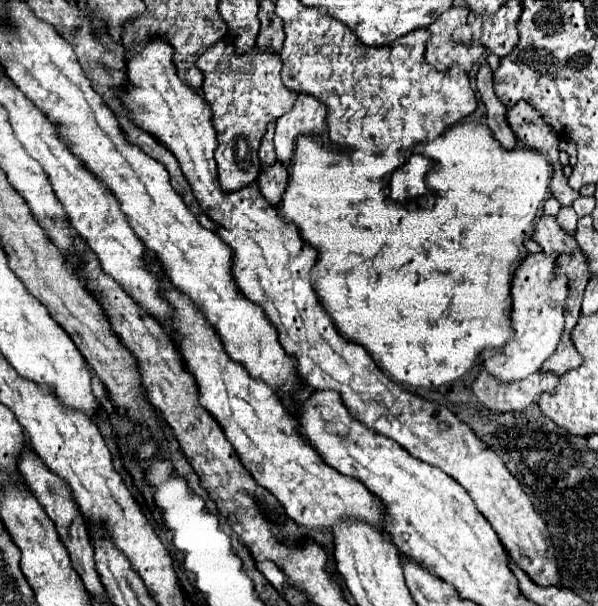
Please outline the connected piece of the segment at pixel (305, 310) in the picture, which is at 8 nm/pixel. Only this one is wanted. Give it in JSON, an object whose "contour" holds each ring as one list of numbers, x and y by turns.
{"contour":[[151,40,143,52,131,56,127,60,127,86,121,100,129,108,133,122,159,138,179,160,201,210,221,226,217,234,235,252,235,278,241,292,251,302,263,306,265,316,277,326,281,346,287,354,297,358,299,374,315,390,339,392,349,414,363,426,393,438,413,458,437,466,455,478,499,534,499,540,509,550,515,564,527,570,541,586,561,584,547,526,533,510,517,478,507,472,503,460,499,460,499,456,495,456,495,452,491,452,453,412,433,400,409,394,393,380,387,380,387,375,371,356,367,356,365,348,339,336,311,282,317,250,301,240,293,224,279,218,277,210,263,200,255,186,231,194,221,190,213,158,217,134,211,124,211,108,199,92,179,80,171,54,171,46,165,40]]}

